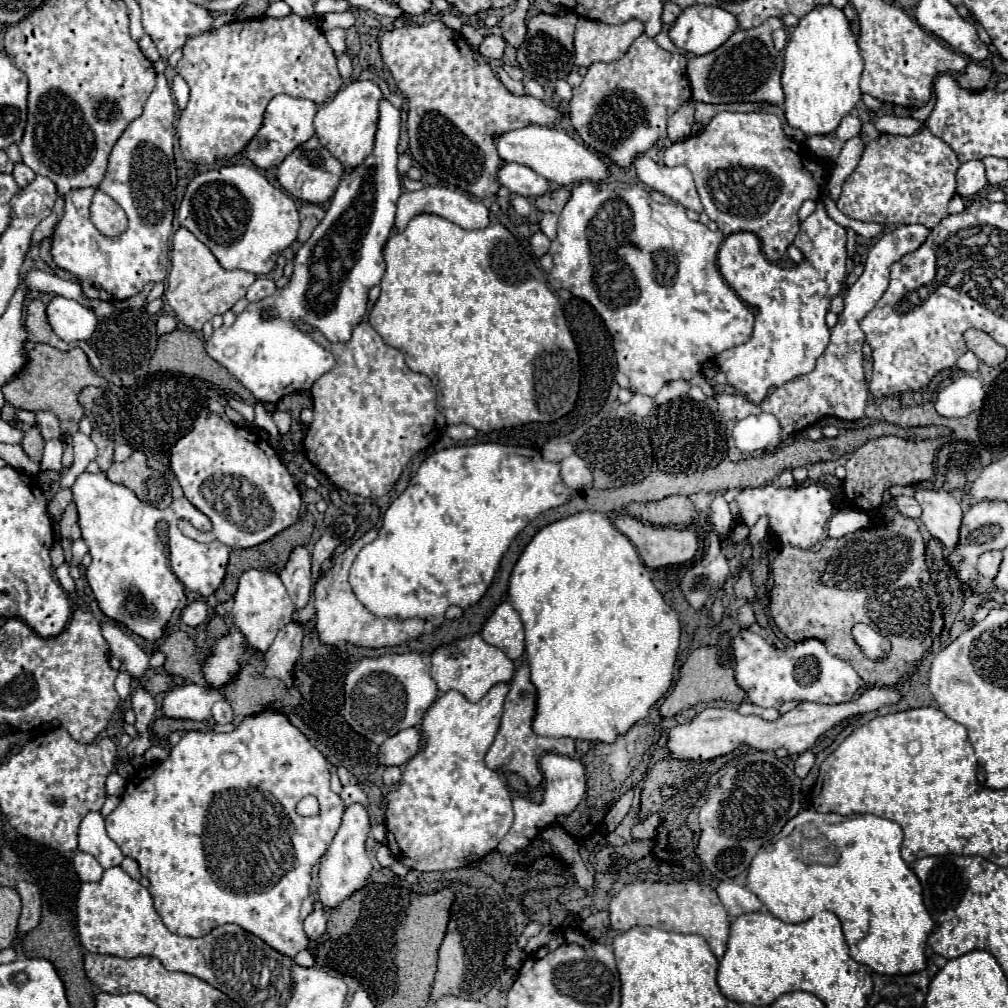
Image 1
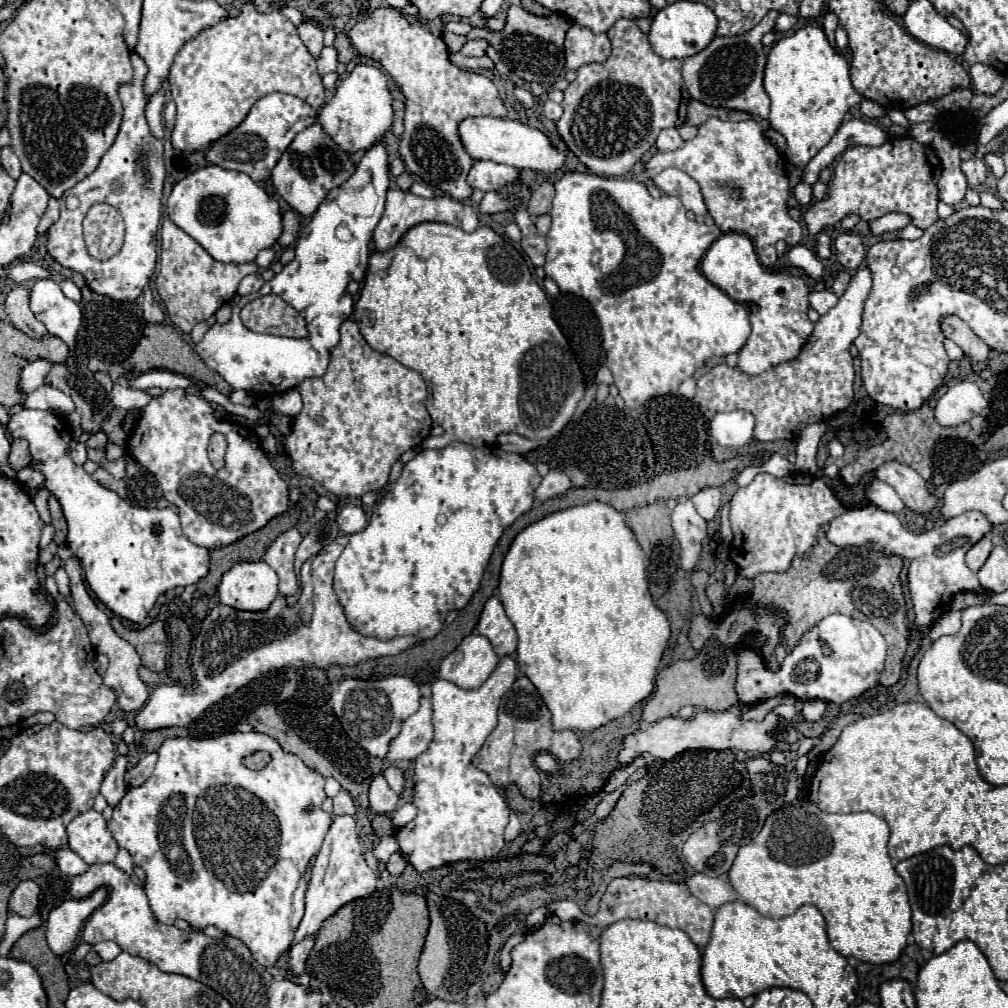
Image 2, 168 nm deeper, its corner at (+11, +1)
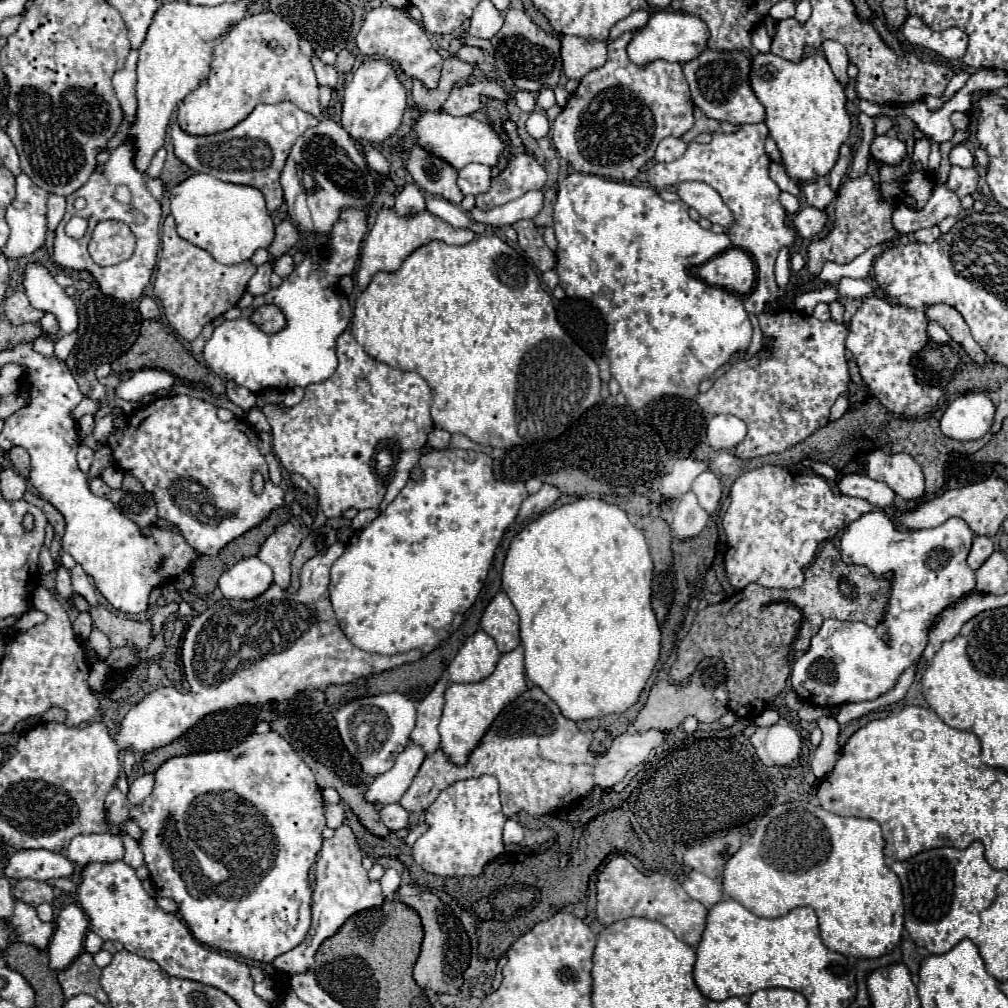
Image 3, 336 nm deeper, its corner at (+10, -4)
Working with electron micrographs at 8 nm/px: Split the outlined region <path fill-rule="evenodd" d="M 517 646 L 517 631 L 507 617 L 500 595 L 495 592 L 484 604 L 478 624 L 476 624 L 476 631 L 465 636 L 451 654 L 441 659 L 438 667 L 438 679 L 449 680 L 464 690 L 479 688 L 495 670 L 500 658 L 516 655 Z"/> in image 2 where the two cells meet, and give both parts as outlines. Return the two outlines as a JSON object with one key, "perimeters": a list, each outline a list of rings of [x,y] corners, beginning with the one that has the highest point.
{"perimeters":[[[[497,592],[487,599],[481,611],[476,631],[491,642],[499,658],[515,656],[518,646],[517,631],[507,617]]],[[[473,631],[441,659],[438,679],[449,680],[464,690],[479,688],[495,670],[499,659],[489,639]]]]}

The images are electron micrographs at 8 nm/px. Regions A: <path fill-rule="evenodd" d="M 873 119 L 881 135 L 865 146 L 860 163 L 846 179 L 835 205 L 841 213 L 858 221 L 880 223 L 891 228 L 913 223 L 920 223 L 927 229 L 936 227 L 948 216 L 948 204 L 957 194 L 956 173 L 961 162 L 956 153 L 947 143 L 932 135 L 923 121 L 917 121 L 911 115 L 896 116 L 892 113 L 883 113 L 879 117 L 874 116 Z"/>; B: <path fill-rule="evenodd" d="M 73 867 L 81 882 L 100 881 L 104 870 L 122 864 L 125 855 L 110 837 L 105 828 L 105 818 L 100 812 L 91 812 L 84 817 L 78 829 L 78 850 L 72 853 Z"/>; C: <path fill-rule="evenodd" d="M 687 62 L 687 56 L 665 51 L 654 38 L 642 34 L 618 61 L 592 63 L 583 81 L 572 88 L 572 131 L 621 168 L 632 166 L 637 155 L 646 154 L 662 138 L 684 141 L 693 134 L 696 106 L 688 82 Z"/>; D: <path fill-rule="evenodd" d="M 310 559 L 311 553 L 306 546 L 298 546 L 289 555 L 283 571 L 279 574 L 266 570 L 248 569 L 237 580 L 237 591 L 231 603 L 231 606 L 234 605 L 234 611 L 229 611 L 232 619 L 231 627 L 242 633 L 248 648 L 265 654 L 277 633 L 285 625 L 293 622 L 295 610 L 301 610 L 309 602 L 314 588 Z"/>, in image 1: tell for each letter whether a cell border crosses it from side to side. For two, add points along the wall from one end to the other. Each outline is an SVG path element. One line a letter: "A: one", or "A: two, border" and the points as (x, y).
A: two, border (923, 126), (912, 134), (907, 135), (888, 132), (881, 133)
B: two, border (78, 850), (91, 854), (105, 869)
C: two, border (691, 98), (686, 100), (667, 119), (667, 136)
D: two, border (279, 574), (278, 576), (295, 609)

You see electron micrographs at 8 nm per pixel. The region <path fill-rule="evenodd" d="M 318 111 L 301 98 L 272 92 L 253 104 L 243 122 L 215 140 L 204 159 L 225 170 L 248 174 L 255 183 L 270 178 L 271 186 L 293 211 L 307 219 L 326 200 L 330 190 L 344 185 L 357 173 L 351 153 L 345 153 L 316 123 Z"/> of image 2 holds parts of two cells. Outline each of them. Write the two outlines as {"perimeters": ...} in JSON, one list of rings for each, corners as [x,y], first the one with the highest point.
{"perimeters":[[[[272,92],[253,104],[243,122],[231,132],[215,140],[206,151],[204,159],[225,170],[248,174],[255,183],[271,177],[273,168],[289,147],[296,134],[316,123],[318,111],[301,98],[282,92]]],[[[315,123],[296,134],[273,168],[270,181],[275,193],[278,193],[293,211],[307,219],[318,210],[326,200],[330,190],[344,185],[357,173],[356,164],[351,160],[351,153],[345,153],[329,134]]]]}

